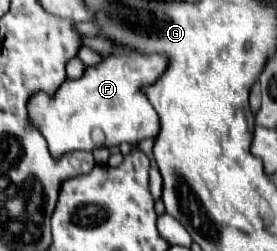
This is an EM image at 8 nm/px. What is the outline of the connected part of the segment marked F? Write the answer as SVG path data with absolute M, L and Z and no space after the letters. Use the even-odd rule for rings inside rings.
M132 50L112 52L96 66L88 66L78 80L64 80L52 96L48 92L36 92L28 100L28 122L42 132L52 158L60 158L64 152L92 152L124 142L134 146L144 138L156 138L160 128L158 114L140 88L152 84L164 70L166 58L160 54L144 56Z

